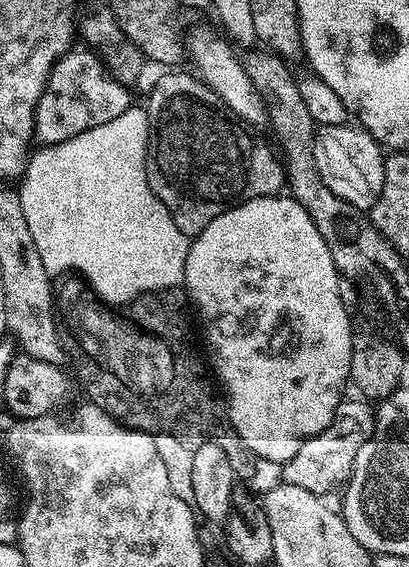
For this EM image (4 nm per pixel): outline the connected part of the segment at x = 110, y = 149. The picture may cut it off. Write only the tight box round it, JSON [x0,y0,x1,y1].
[18,104,189,307]

